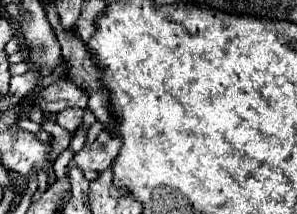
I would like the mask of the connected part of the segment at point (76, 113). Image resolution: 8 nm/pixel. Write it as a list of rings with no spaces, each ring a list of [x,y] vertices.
[[[67,108],[67,110],[55,114],[55,122],[61,128],[67,128],[71,132],[77,130],[77,126],[81,124],[81,120],[83,120],[83,108]]]

